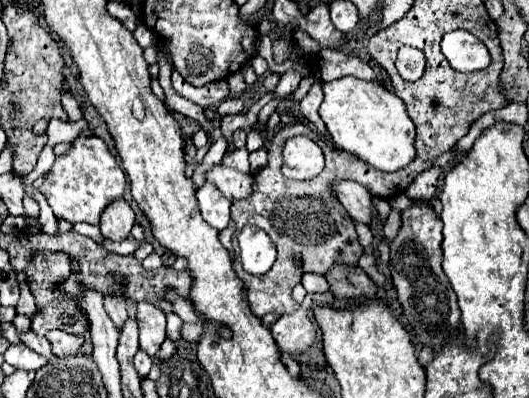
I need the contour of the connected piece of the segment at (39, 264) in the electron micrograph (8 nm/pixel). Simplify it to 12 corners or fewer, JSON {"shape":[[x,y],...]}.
{"shape":[[61,251],[35,253],[27,283],[39,309],[31,329],[45,335],[61,329],[87,331],[77,299],[59,283],[71,271]]}

